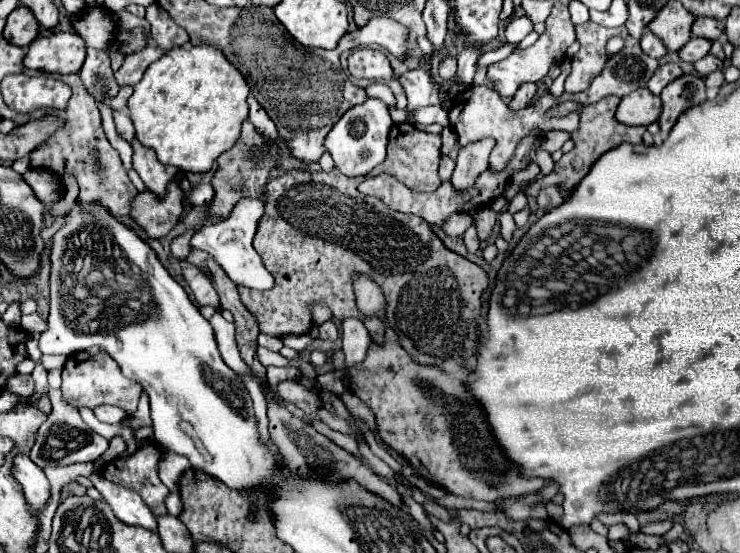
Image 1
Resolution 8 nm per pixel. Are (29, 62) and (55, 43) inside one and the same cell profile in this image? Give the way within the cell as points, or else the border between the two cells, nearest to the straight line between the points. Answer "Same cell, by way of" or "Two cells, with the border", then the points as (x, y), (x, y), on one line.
Same cell, by way of (35, 58)

